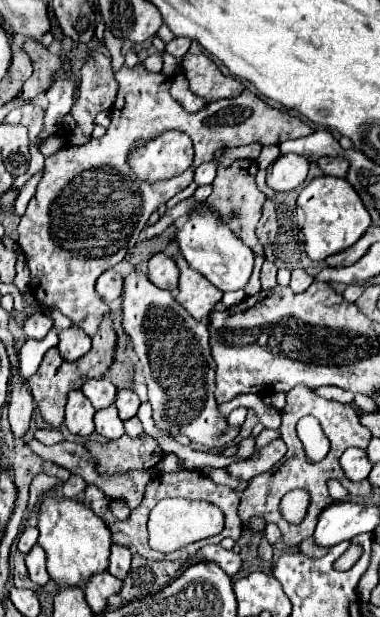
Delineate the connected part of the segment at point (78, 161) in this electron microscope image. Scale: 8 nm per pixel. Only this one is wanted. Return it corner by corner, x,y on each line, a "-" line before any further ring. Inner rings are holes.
140,63
132,69
124,65
114,75
120,89
110,111
112,123
108,131
84,145
66,145
46,157
42,179
16,229
16,243
26,255
34,297
42,307
58,309
74,323
84,321
88,315
102,317
108,313
108,305
96,291
96,279
126,257
136,245
140,231
146,227
148,217
170,197
186,189
192,183
194,169
212,161
218,149
240,147
252,141
278,145
286,139
314,133
314,129
296,115
266,105
248,89
238,97
212,101
202,107
202,111
190,115
170,97
170,77
148,73
-
164,129
178,129
192,139
194,167
190,165
184,173
150,185
132,173
126,163
126,153
132,145
142,143
146,137
160,135

